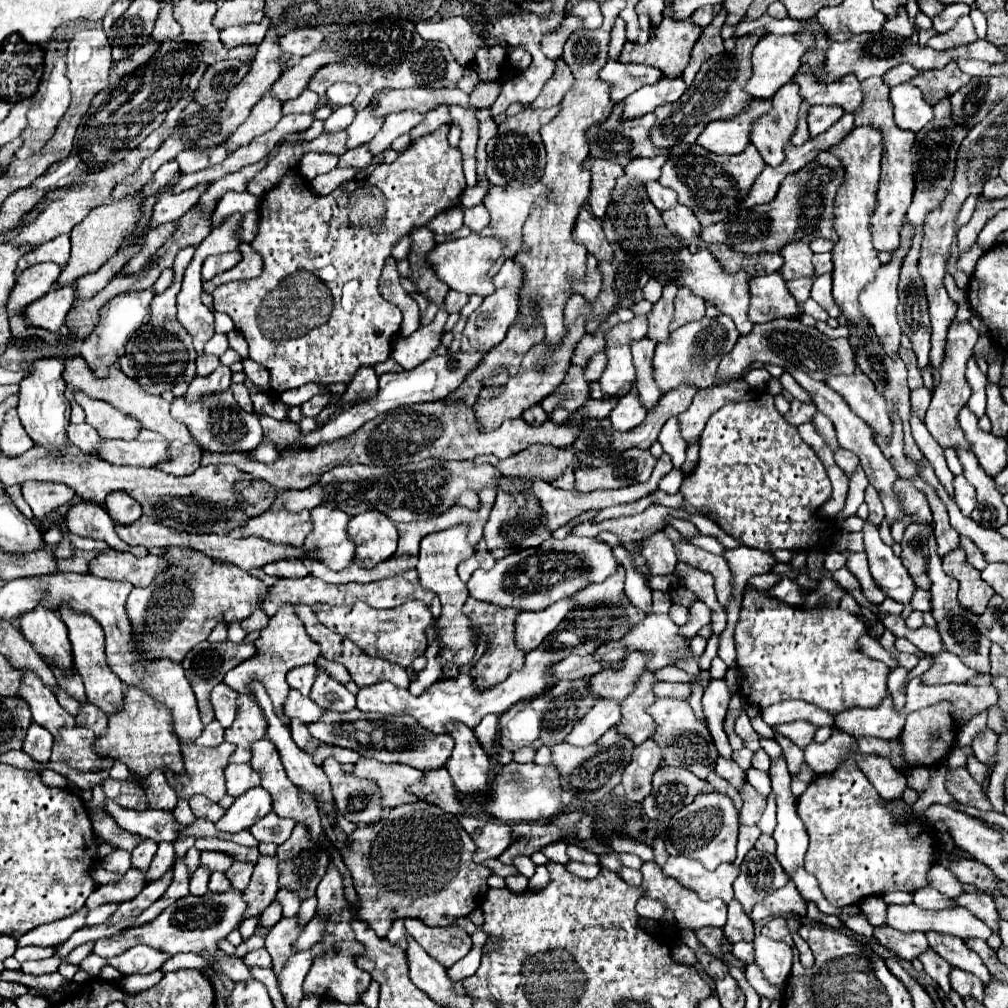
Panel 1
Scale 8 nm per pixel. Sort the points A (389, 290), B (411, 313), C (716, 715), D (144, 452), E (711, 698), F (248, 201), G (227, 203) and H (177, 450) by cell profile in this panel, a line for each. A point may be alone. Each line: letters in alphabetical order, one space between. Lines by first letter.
A B
C E
D
F G
H

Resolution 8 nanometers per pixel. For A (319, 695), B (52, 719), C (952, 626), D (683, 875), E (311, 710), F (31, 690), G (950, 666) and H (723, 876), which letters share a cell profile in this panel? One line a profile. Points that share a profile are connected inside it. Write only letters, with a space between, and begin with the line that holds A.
A
B F
C
D H
E
G

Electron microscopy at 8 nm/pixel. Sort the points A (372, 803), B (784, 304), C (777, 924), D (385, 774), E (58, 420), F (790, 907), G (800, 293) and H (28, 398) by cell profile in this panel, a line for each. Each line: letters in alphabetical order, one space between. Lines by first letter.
A
B
C
D
E H
F
G

